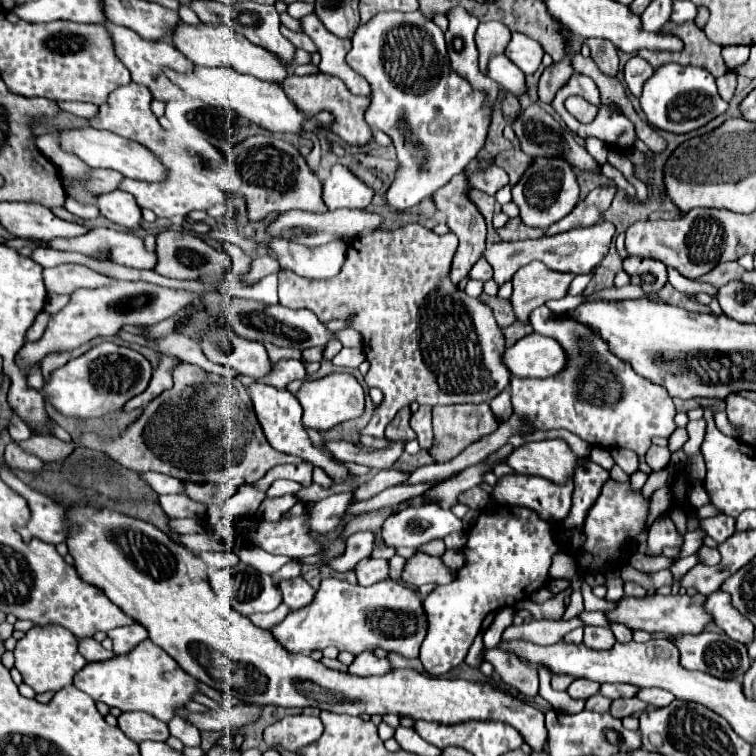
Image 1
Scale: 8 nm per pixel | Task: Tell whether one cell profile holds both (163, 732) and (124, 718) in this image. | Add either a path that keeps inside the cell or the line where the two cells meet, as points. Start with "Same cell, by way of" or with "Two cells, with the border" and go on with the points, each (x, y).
Same cell, by way of (155, 727), (135, 725)

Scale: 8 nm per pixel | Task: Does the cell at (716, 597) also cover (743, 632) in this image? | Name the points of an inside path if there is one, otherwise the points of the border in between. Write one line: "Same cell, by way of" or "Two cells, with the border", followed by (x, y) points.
Same cell, by way of (727, 615)

